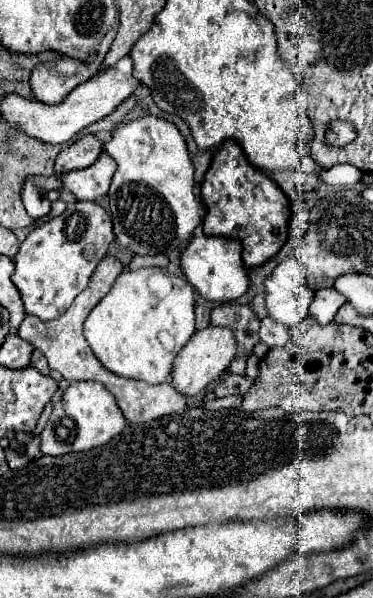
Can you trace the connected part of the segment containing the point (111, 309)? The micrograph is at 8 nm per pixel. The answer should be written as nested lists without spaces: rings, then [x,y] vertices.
[[[140,268],[122,272],[84,324],[86,340],[104,368],[118,376],[148,384],[170,380],[174,358],[196,332],[194,288],[178,276],[170,276],[168,282],[152,282],[152,274],[158,272],[162,270]]]

